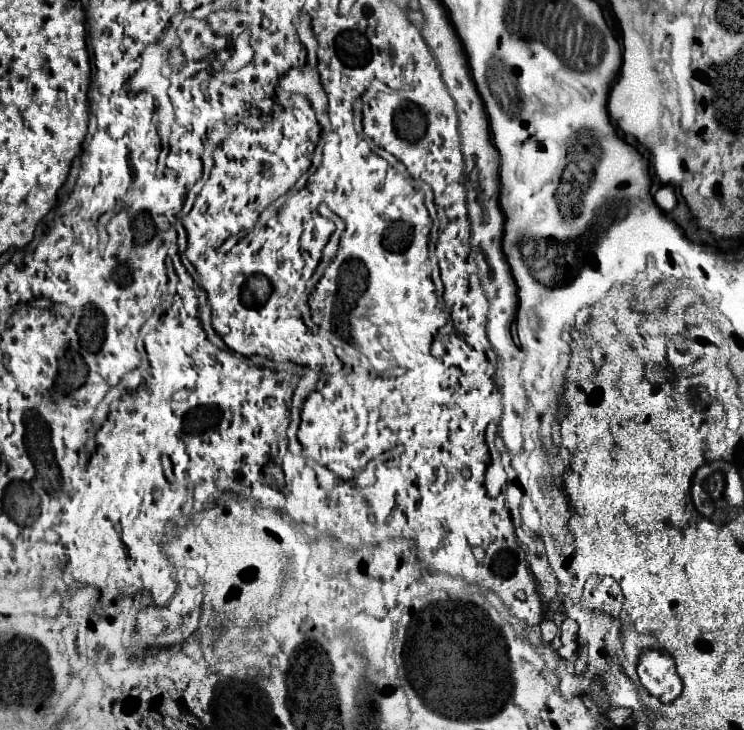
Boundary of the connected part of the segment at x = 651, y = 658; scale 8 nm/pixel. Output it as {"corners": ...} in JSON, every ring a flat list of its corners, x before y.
{"corners":[[643,651,637,675,641,685,663,703,671,703,681,695,681,679,675,671,671,655,661,655,659,651]]}

